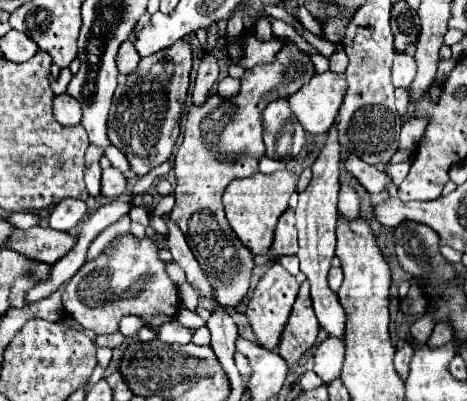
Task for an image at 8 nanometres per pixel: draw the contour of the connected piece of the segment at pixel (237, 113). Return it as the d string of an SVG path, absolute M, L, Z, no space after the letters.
M286 41L272 63L246 69L242 89L236 97L222 99L218 95L210 95L202 107L190 107L184 141L174 159L176 205L170 219L182 229L194 257L214 289L212 299L222 309L236 309L246 299L254 269L254 253L242 245L224 217L222 193L232 179L250 177L258 171L258 161L266 151L262 141L264 107L278 97L290 97L300 85L308 83L312 75L314 67L310 57L294 43Z

